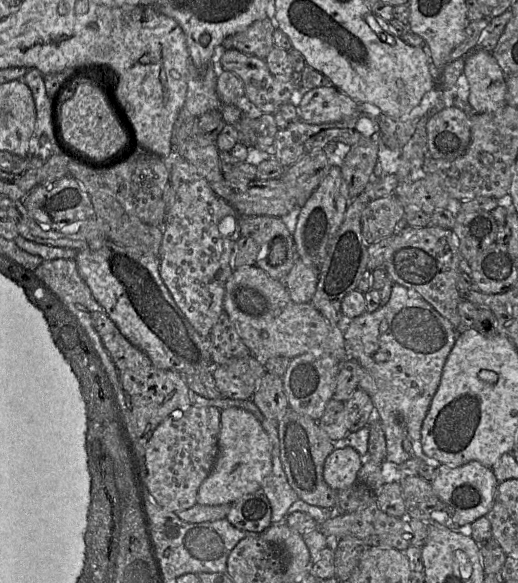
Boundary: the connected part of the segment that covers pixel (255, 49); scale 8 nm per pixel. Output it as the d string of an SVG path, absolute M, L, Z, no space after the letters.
M267 17L233 35L232 48L248 55L266 59L274 46L274 27Z

